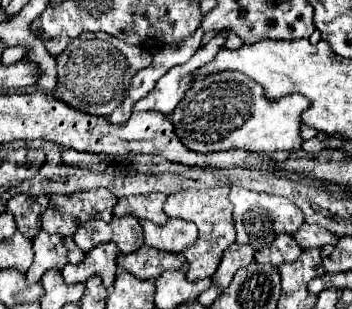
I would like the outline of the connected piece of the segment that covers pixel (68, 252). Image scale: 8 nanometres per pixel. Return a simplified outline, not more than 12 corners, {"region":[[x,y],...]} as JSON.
{"region":[[40,230],[32,240],[30,284],[48,270],[78,264],[84,252],[72,238]]}

